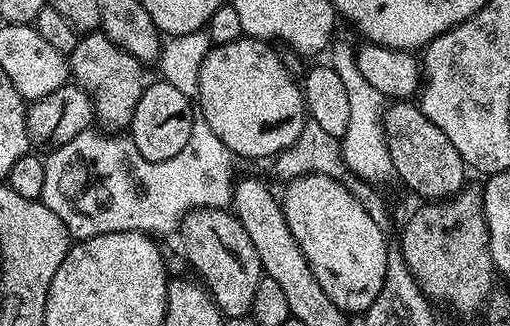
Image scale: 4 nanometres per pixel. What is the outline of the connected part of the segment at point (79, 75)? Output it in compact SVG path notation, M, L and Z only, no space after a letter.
M99 30L80 35L75 49L69 53L70 75L74 83L91 97L94 119L103 130L130 129L135 107L145 87L142 71L139 60L118 48Z

